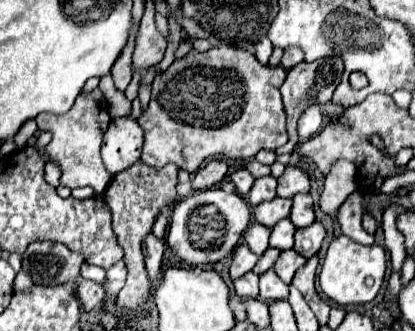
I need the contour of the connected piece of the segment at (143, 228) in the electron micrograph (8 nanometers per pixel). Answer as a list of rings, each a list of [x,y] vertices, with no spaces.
[[[137,161],[131,167],[115,173],[109,187],[103,193],[103,199],[113,213],[113,229],[117,233],[119,245],[125,251],[123,259],[125,259],[125,265],[129,269],[127,283],[117,295],[117,305],[127,309],[127,311],[139,311],[141,305],[149,299],[151,281],[149,281],[145,265],[143,265],[141,241],[147,233],[151,233],[151,227],[153,227],[159,211],[177,197],[177,191],[175,191],[177,173],[179,173],[177,165],[165,165],[163,169],[155,169],[155,167],[145,165],[143,161]]]

